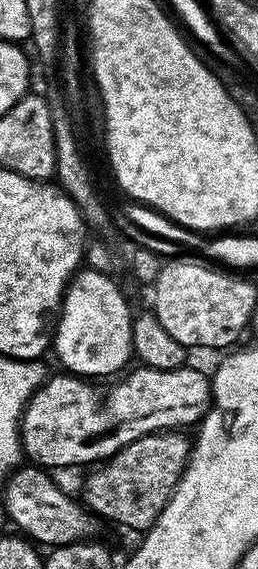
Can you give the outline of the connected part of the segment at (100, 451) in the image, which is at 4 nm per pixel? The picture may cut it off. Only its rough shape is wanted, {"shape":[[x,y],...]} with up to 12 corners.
{"shape":[[137,366],[101,405],[49,376],[21,414],[44,469],[94,465],[143,436],[197,424],[212,384]]}

